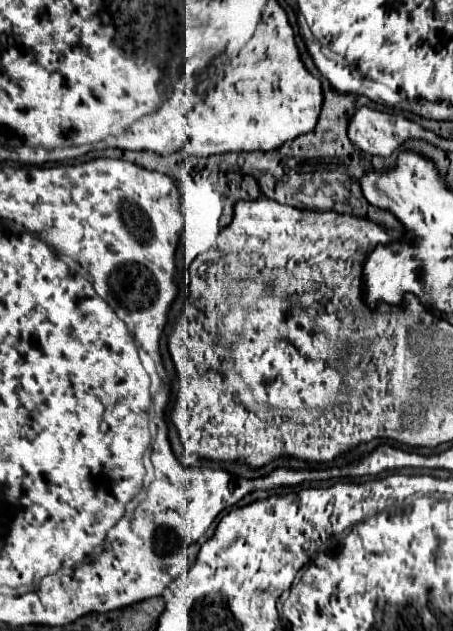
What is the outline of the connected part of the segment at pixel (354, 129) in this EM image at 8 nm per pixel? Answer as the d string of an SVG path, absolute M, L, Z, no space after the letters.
M360 108L348 124L348 138L364 152L372 156L390 156L398 146L410 138L424 138L424 130L414 122L398 126L398 118L388 112L372 108Z

